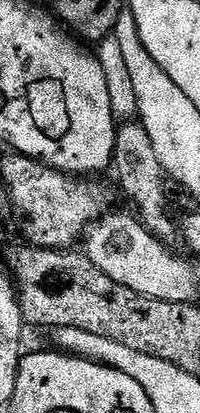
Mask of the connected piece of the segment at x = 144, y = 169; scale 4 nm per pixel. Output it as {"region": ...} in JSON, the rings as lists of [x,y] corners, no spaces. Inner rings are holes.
{"region":[[[123,122],[118,125],[115,133],[114,172],[124,194],[135,203],[134,211],[141,223],[164,244],[174,245],[175,236],[177,240],[181,228],[177,220],[171,217],[171,208],[167,205],[169,180],[157,158],[157,150],[153,150],[153,138],[149,138],[149,130],[145,130],[143,123]]]}

